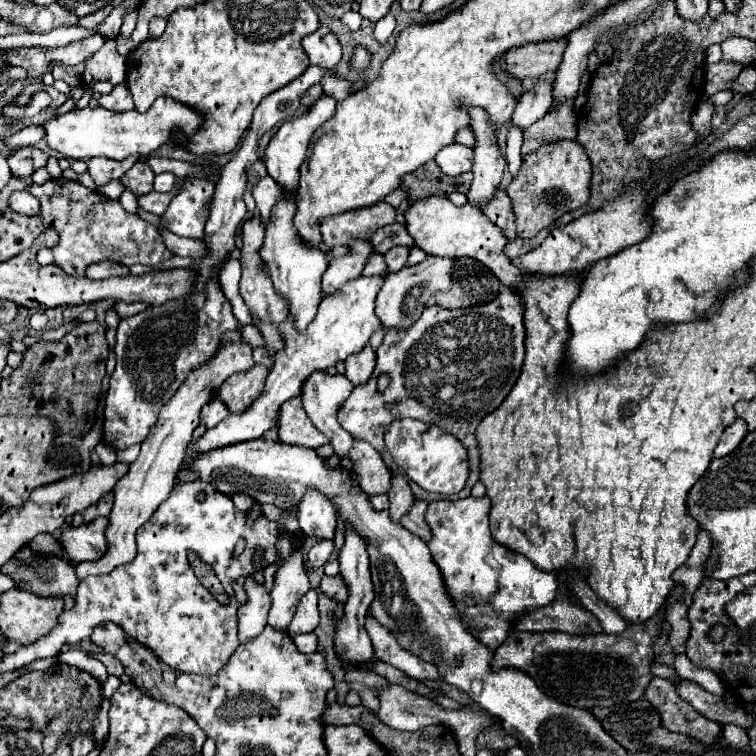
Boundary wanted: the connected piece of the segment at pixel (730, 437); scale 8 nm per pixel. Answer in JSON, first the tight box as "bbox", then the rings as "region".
{"bbox":[714,418,748,458],"region":[[[736,418],[734,424],[728,426],[728,428],[722,432],[722,438],[720,438],[720,442],[716,444],[714,456],[720,458],[720,456],[724,456],[724,454],[730,454],[730,452],[742,442],[742,438],[746,436],[746,432],[748,432],[748,430],[746,430],[746,426],[744,426],[744,420]]]}

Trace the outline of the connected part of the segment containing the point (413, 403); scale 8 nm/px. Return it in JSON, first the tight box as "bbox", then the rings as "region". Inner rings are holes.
{"bbox":[338,286,526,466],"region":[[[502,286],[500,294],[498,294],[498,298],[496,298],[494,302],[482,304],[482,306],[472,306],[472,308],[462,308],[462,310],[448,310],[448,308],[442,308],[442,306],[438,306],[438,304],[426,306],[424,312],[422,312],[422,318],[420,318],[412,328],[408,328],[408,330],[388,330],[388,332],[384,334],[384,342],[382,342],[380,348],[376,350],[376,356],[378,356],[378,358],[376,358],[376,368],[374,368],[374,372],[372,372],[372,378],[368,378],[368,382],[364,382],[364,384],[360,384],[360,386],[356,386],[356,388],[352,390],[352,394],[348,396],[348,400],[346,400],[346,402],[340,406],[340,410],[338,410],[338,422],[340,422],[340,426],[342,426],[344,430],[348,430],[354,438],[360,438],[360,440],[370,442],[370,444],[382,454],[384,462],[390,460],[390,454],[388,454],[386,444],[384,444],[384,428],[386,428],[390,422],[394,422],[394,420],[398,420],[398,418],[416,418],[416,420],[424,420],[424,422],[430,422],[430,424],[438,424],[442,430],[448,430],[448,432],[454,434],[456,438],[462,438],[464,448],[468,450],[470,458],[474,458],[474,464],[480,466],[478,442],[476,442],[476,434],[474,434],[474,432],[476,432],[480,420],[482,420],[486,414],[494,412],[494,410],[502,404],[502,400],[510,394],[512,386],[516,384],[516,380],[518,380],[518,376],[520,376],[522,362],[524,362],[524,338],[526,338],[526,330],[524,330],[524,322],[522,322],[522,300],[520,300],[520,296],[518,296],[516,292],[508,290],[506,286]],[[382,372],[386,372],[386,374],[392,376],[392,384],[390,384],[384,392],[378,392],[378,388],[376,388],[376,378],[378,378]]]}

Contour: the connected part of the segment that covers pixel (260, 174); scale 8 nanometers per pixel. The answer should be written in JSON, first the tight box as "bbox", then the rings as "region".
{"bbox":[248,160,268,184],"region":[[[258,160],[256,164],[252,164],[252,166],[248,168],[248,182],[250,182],[250,184],[256,184],[256,182],[260,182],[266,174],[268,174],[268,172],[266,172],[264,164]]]}

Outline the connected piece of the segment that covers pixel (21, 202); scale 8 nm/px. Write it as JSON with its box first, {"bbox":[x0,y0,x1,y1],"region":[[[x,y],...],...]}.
{"bbox":[8,190,40,216],"region":[[[28,190],[12,192],[8,204],[10,204],[10,208],[12,208],[14,212],[24,214],[24,216],[38,216],[38,214],[40,214],[40,202],[38,202]]]}

